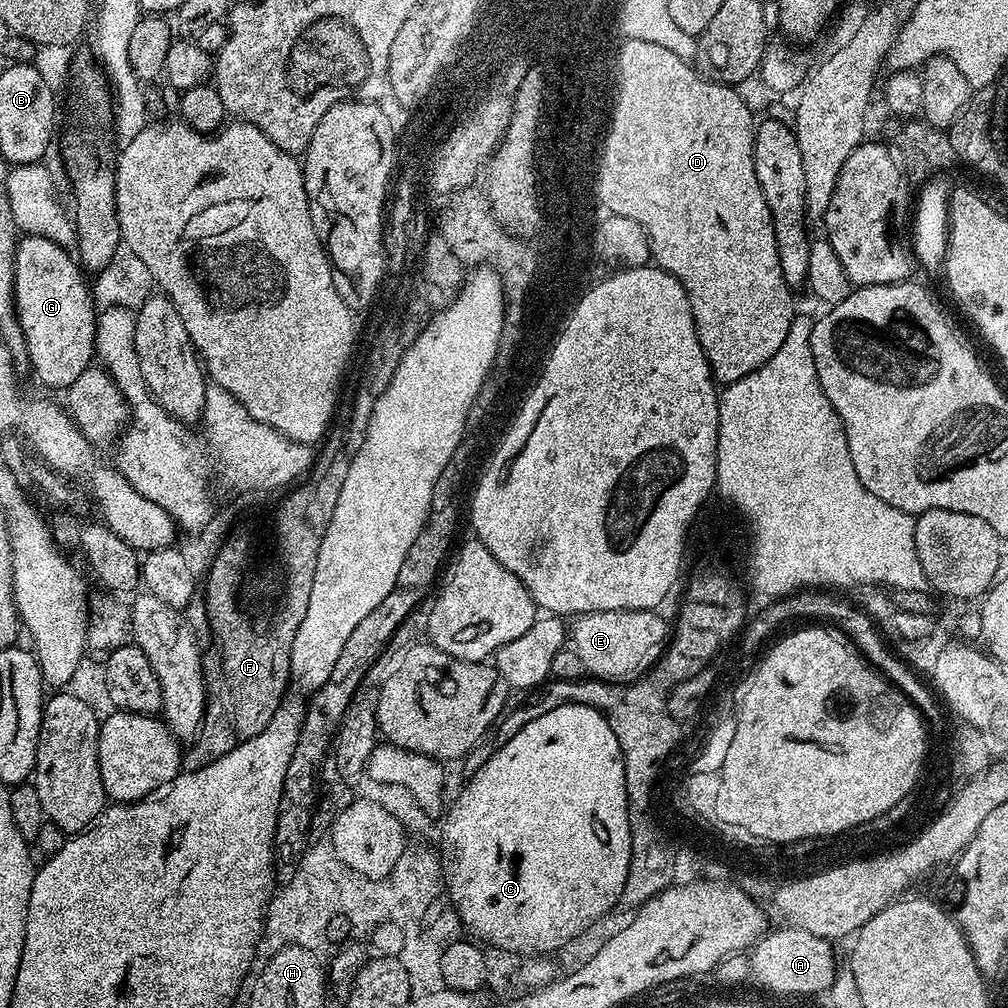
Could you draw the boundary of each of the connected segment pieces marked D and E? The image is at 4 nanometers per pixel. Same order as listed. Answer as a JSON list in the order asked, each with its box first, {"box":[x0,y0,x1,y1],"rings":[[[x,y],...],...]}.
[{"box":[602,39,794,386],"rings":[[[626,39],[615,53],[615,66],[614,76],[618,80],[618,113],[616,124],[610,125],[608,152],[602,157],[602,202],[607,202],[615,212],[624,212],[626,218],[634,218],[636,222],[640,222],[642,230],[648,236],[649,250],[652,259],[656,261],[656,267],[671,274],[686,290],[692,317],[696,323],[698,342],[708,359],[713,380],[720,386],[733,384],[738,382],[738,378],[746,378],[746,374],[758,370],[758,366],[762,366],[770,358],[774,358],[774,354],[778,354],[778,346],[782,346],[782,342],[786,342],[786,334],[790,334],[794,315],[792,309],[794,292],[788,287],[782,274],[782,262],[778,258],[778,246],[774,242],[774,222],[770,218],[766,198],[762,198],[762,186],[758,186],[758,174],[754,170],[756,129],[752,112],[748,109],[747,102],[736,93],[739,91],[735,87],[701,74],[689,61],[678,58],[678,54],[666,50],[666,46],[654,46],[654,42]]]},{"box":[570,610,670,685],"rings":[[[606,610],[605,612],[590,612],[587,614],[581,614],[571,621],[570,624],[570,647],[572,651],[578,654],[578,658],[582,658],[582,666],[584,667],[585,673],[589,677],[597,680],[605,680],[609,684],[625,685],[635,684],[641,677],[647,676],[653,668],[657,665],[657,661],[660,660],[661,656],[664,655],[666,645],[670,640],[670,624],[667,620],[664,621],[660,617],[661,613],[656,610]]]}]

